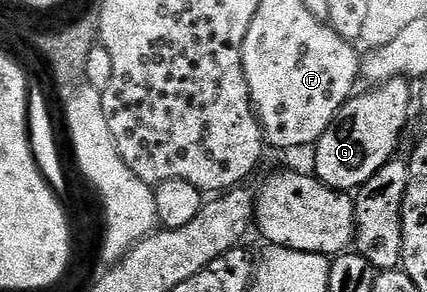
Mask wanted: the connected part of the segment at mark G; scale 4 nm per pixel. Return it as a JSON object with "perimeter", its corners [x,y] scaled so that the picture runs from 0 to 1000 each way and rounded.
{"perimeter":[[[920,264],[892,291],[864,298],[857,318],[843,318],[810,346],[731,514],[731,589],[742,616],[778,647],[834,654],[878,599],[878,586],[923,548],[930,479],[958,414],[963,291],[951,267]]]}

